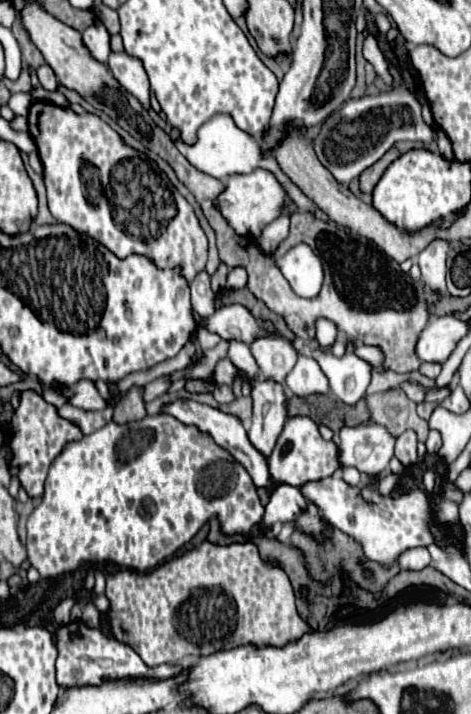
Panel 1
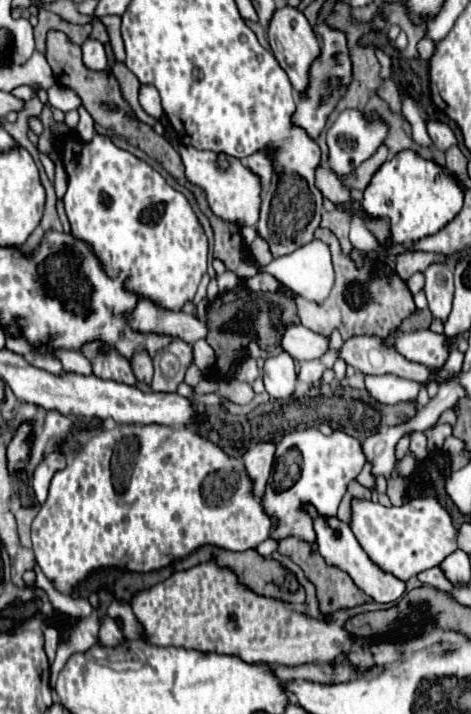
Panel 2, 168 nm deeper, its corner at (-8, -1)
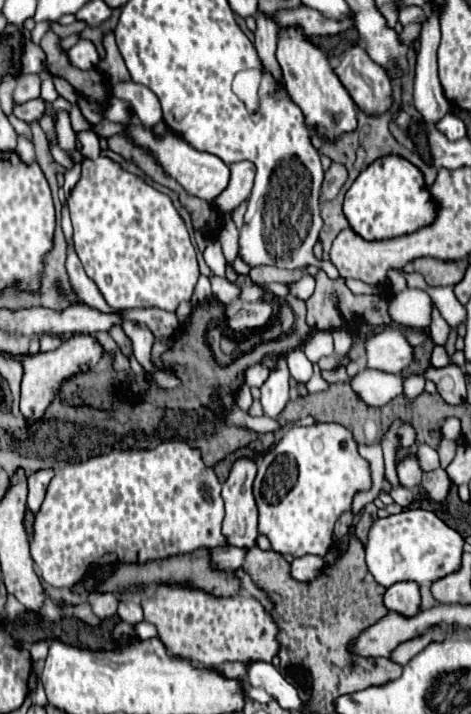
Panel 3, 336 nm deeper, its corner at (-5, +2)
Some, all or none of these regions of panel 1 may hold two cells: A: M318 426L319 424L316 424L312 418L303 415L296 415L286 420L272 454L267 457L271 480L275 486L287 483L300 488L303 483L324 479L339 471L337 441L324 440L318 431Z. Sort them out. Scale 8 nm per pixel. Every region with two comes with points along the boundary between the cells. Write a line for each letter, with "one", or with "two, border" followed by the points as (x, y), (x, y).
A: one

